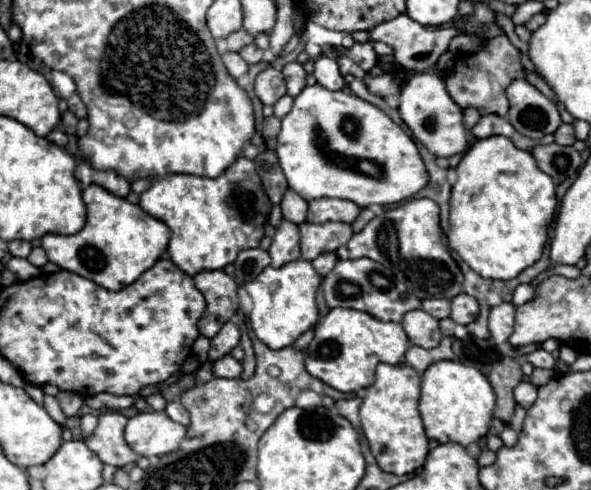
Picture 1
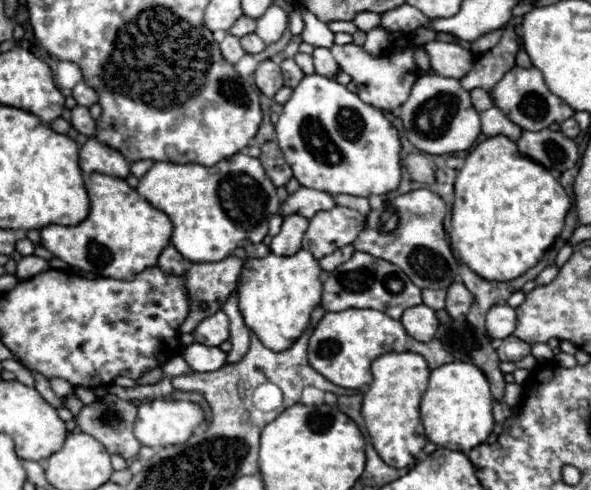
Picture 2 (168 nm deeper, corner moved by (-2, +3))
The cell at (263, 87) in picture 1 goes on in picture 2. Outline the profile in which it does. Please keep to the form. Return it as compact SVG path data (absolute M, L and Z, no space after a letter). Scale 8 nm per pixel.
M273 60L261 62L255 72L255 84L267 98L273 98L283 88L281 68Z

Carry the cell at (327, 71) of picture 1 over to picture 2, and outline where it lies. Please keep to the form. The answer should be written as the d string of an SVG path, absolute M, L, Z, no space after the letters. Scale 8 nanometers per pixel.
M315 48L313 52L313 62L315 62L315 72L325 78L335 78L339 72L339 64L331 56L327 48Z

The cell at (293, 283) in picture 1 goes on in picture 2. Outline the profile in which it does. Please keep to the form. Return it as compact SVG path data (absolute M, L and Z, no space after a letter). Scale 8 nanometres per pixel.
M299 250L293 256L275 256L265 258L247 258L243 272L239 276L239 308L245 318L245 324L259 336L261 344L273 352L281 352L291 346L293 340L309 324L309 316L315 306L321 302L321 268L311 252Z

